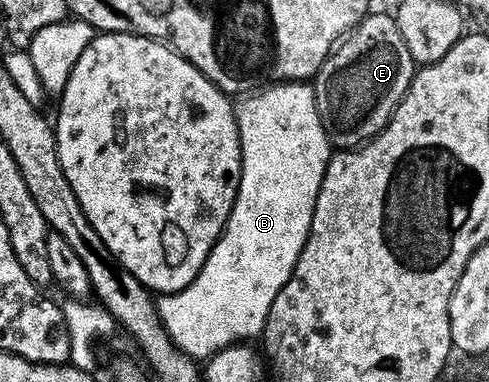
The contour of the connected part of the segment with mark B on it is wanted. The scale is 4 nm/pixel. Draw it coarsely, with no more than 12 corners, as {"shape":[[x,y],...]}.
{"shape":[[309,82],[236,107],[242,172],[156,303],[195,361],[266,327],[332,154]]}

